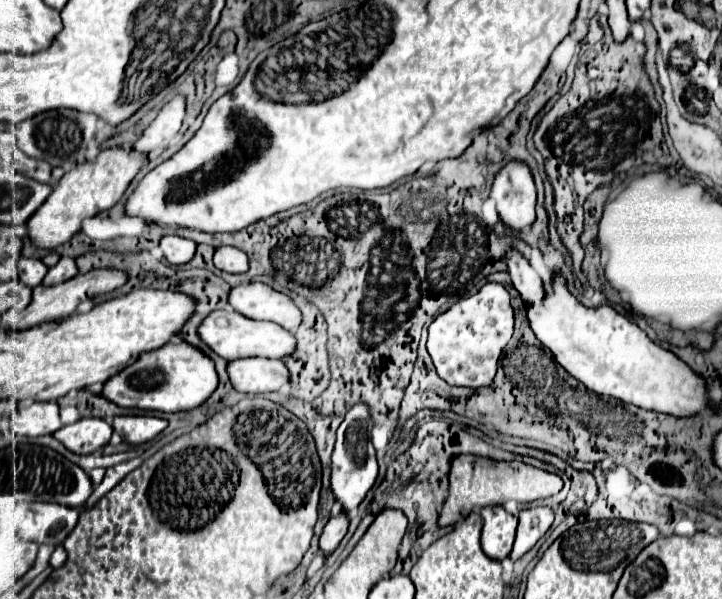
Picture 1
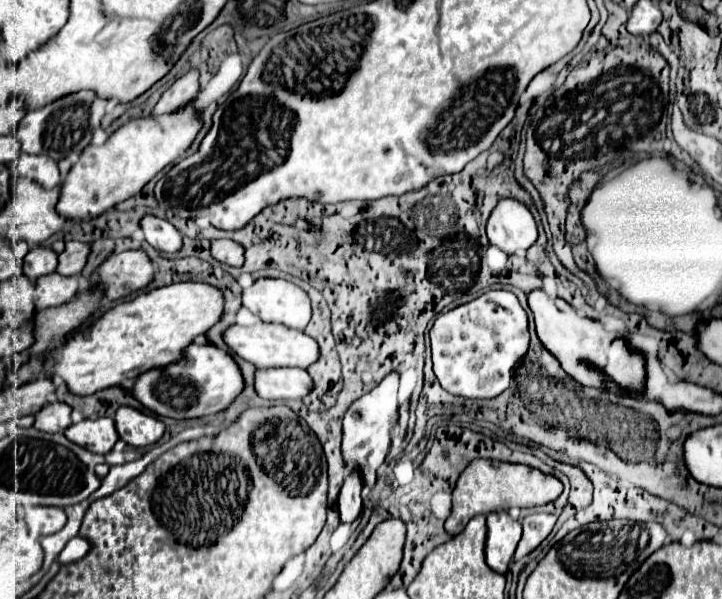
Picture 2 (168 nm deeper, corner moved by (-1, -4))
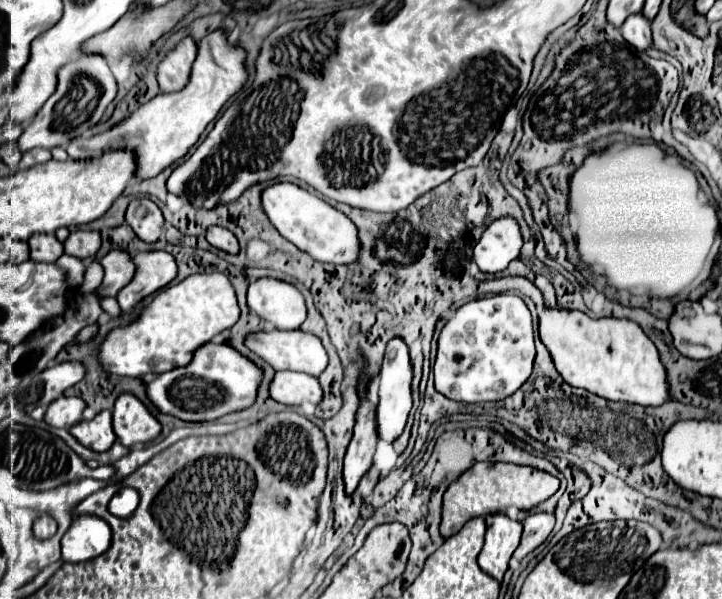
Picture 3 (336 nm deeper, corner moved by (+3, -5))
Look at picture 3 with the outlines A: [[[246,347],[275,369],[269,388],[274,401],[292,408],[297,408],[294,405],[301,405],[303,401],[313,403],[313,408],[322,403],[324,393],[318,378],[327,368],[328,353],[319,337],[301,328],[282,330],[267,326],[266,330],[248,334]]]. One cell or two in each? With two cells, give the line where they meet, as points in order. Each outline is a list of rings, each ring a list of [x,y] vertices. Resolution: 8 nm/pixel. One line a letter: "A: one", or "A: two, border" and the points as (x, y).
A: two, border (275, 371), (293, 370), (310, 374), (317, 378)

